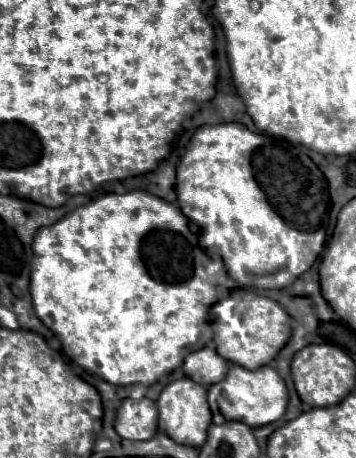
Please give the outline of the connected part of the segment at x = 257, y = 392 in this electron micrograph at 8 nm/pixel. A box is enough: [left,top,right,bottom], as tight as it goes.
[208,366,289,428]

